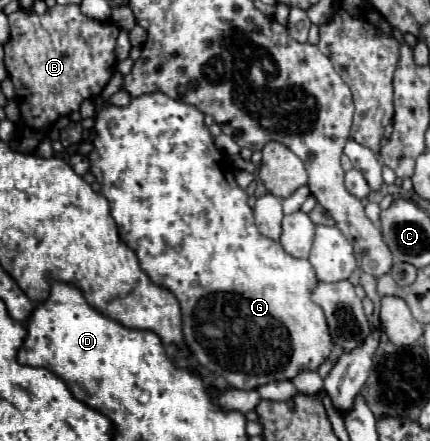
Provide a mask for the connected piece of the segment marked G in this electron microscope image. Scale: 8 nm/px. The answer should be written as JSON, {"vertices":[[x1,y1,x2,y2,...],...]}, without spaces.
{"vertices":[[155,92,149,96,133,98,131,104,125,108,113,106,113,104,103,106,95,116,95,132,97,132,97,138,93,140,95,148,89,154,91,172,95,174,97,182,101,184,101,194,109,200,111,216,119,228,119,238,123,244,127,244,137,254,139,266,147,272,147,276,155,284,169,288,177,296,177,300,181,304,181,316,183,316,183,336,185,336,185,342,187,342,191,354,199,362,199,366,203,366,207,372,223,376,231,384,231,388,237,388,237,390,255,390,255,388,269,384,269,382,293,380,303,370,317,370,329,358,335,344,329,334,329,326,327,326,327,320,325,320,321,306,317,306,311,300,311,292,317,288,315,270,309,264,309,260,299,260,299,258,289,256,281,248,279,242,265,238,257,230,255,220,253,220,253,210,247,204,247,192,243,188,239,188,239,184,235,182,233,166,229,162,225,164,225,174,223,174,223,154,215,148,215,142,209,134,209,128,203,124,203,112,199,112,191,104,181,104,161,92]]}

